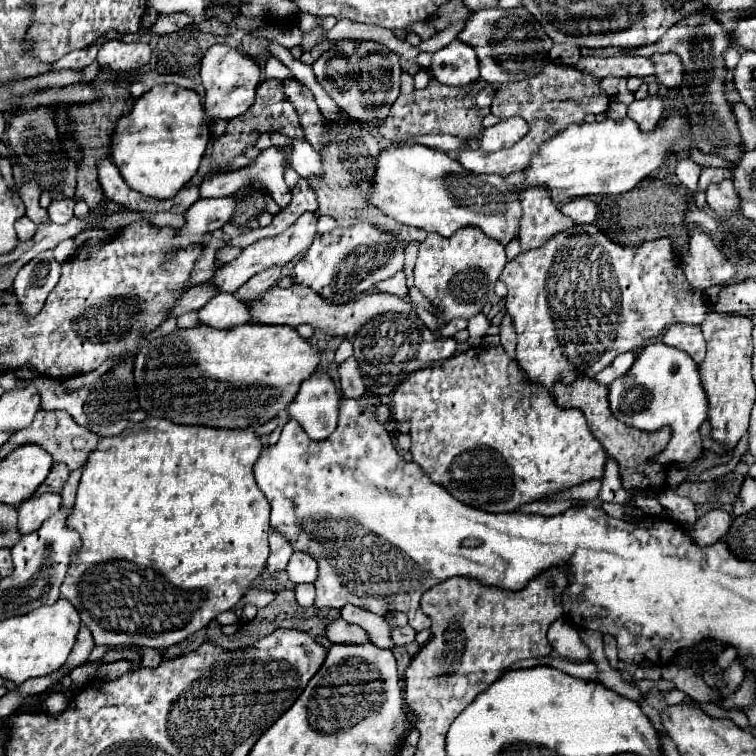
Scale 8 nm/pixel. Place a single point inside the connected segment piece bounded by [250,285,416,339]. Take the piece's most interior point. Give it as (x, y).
(299, 304)

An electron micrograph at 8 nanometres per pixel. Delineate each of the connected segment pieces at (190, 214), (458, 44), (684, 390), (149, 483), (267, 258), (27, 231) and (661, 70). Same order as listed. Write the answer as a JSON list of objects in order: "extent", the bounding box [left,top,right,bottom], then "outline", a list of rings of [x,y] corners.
[{"extent":[174,197,236,249],"outline":[[[216,197],[216,199],[198,199],[186,211],[186,225],[180,229],[180,239],[174,249],[186,247],[190,243],[202,243],[202,235],[214,229],[220,229],[236,213],[236,197]]]},{"extent":[430,39,480,87],"outline":[[[454,39],[446,47],[432,53],[430,73],[436,81],[454,87],[468,85],[480,77],[474,49],[460,39]]]},{"extent":[610,341,708,465],"outline":[[[662,341],[648,343],[636,357],[630,371],[610,385],[610,409],[628,427],[640,431],[658,431],[670,427],[672,437],[662,453],[656,455],[660,465],[692,465],[702,453],[700,425],[708,419],[708,395],[702,387],[700,369],[690,355]]]},{"extent":[62,421,270,649],"outline":[[[152,421],[148,427],[134,431],[130,435],[104,437],[86,457],[82,467],[82,477],[78,485],[78,495],[74,511],[70,513],[66,527],[76,531],[82,539],[82,547],[72,555],[66,579],[62,583],[62,597],[66,597],[80,613],[82,623],[92,631],[96,645],[116,647],[122,645],[120,635],[134,635],[138,643],[142,637],[156,637],[156,649],[166,649],[170,645],[182,643],[186,637],[206,627],[220,613],[232,609],[240,597],[248,591],[252,581],[262,573],[268,559],[268,535],[270,535],[270,505],[262,491],[256,487],[252,467],[262,455],[262,439],[254,433],[254,427],[246,429],[214,429],[214,427],[186,427],[162,421]]]},{"extent":[212,211,318,293],"outline":[[[306,211],[304,215],[298,217],[298,221],[294,225],[290,225],[286,231],[282,231],[280,235],[276,237],[266,237],[266,239],[258,239],[256,243],[248,245],[242,255],[238,255],[234,261],[230,261],[226,267],[218,269],[212,277],[212,281],[220,287],[220,291],[226,291],[226,293],[234,293],[238,289],[238,285],[246,283],[252,275],[260,273],[260,271],[266,271],[268,267],[284,267],[286,263],[294,261],[298,255],[306,253],[312,239],[316,237],[316,221],[318,221],[318,215],[316,213],[310,213]]]},{"extent":[14,215,36,241],"outline":[[[26,215],[22,219],[18,219],[14,227],[16,227],[16,233],[18,233],[20,241],[26,241],[26,239],[30,239],[36,233],[36,223],[30,221]]]},{"extent":[652,53,684,89],"outline":[[[666,53],[666,55],[654,55],[652,61],[656,63],[656,79],[660,81],[660,85],[668,87],[668,89],[678,89],[684,77],[684,63],[678,55],[674,53]]]}]

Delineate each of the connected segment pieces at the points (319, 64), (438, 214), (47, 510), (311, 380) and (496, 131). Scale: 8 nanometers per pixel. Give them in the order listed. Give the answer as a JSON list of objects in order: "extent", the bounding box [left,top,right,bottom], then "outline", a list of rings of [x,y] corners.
[{"extent":[314,39,402,127],"outline":[[[338,39],[334,41],[334,47],[330,47],[314,61],[314,75],[342,111],[346,111],[352,119],[370,123],[374,127],[378,119],[388,115],[390,103],[394,103],[400,93],[402,67],[398,53],[390,51],[382,43]]]},{"extent":[368,143,522,245],"outline":[[[416,143],[402,147],[388,145],[380,151],[368,201],[402,225],[416,225],[440,235],[452,235],[460,227],[476,225],[504,245],[518,237],[518,215],[522,215],[516,193],[502,183],[502,177],[466,171],[448,153]]]},{"extent":[18,493,62,533],"outline":[[[42,493],[40,497],[30,497],[18,507],[20,533],[30,533],[40,527],[48,517],[52,517],[62,505],[60,493]]]},{"extent":[286,371,338,439],"outline":[[[314,371],[288,403],[286,413],[298,419],[310,439],[326,439],[338,423],[338,393],[326,371]]]},{"extent":[480,117,528,151],"outline":[[[520,117],[502,119],[500,123],[482,129],[480,135],[480,149],[482,151],[498,151],[504,147],[512,147],[522,135],[526,135],[528,123]]]}]

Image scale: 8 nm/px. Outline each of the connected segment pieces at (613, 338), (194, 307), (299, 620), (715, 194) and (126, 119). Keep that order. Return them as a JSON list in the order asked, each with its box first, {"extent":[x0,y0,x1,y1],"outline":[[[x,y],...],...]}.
[{"extent":[500,223,706,389],"outline":[[[574,223],[568,231],[550,237],[542,247],[522,251],[506,263],[500,281],[508,287],[506,309],[518,333],[516,361],[528,379],[548,389],[556,381],[570,385],[582,375],[596,377],[616,355],[642,349],[646,341],[658,337],[670,323],[684,321],[700,325],[706,311],[700,291],[686,283],[668,237],[646,241],[638,247],[620,247],[606,239],[596,225]]]},{"extent":[170,281,220,315],"outline":[[[206,281],[206,283],[200,283],[200,285],[196,285],[194,289],[190,289],[190,291],[186,291],[186,297],[182,297],[180,301],[178,301],[178,307],[174,307],[174,311],[170,313],[170,315],[182,315],[182,313],[186,313],[186,311],[198,311],[198,309],[202,309],[214,295],[218,295],[220,291],[210,283],[210,281]]]},{"extent":[208,589,340,649],"outline":[[[282,589],[276,593],[274,601],[270,605],[266,605],[264,609],[258,609],[258,615],[252,619],[252,621],[246,621],[242,625],[242,629],[234,635],[224,635],[222,633],[222,625],[212,621],[210,623],[210,629],[208,629],[208,639],[218,643],[220,647],[224,649],[242,649],[242,647],[248,647],[250,643],[256,643],[260,637],[264,635],[270,635],[272,631],[280,629],[280,627],[292,627],[292,629],[298,629],[298,631],[306,631],[308,635],[316,637],[316,635],[324,635],[324,625],[334,619],[334,617],[340,617],[340,611],[338,609],[318,609],[318,607],[302,607],[296,597],[294,597],[294,591],[292,589]]]},{"extent":[706,181,738,215],"outline":[[[720,181],[720,183],[710,183],[706,187],[706,199],[708,205],[718,213],[718,215],[730,215],[738,213],[738,193],[734,191],[732,181]]]},{"extent":[110,85,210,197],"outline":[[[156,85],[136,99],[132,111],[116,121],[110,155],[124,181],[146,197],[174,197],[198,171],[210,139],[210,125],[198,93],[178,85]]]}]

